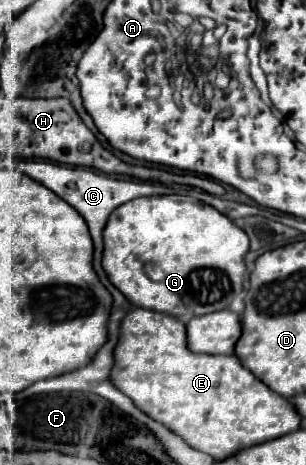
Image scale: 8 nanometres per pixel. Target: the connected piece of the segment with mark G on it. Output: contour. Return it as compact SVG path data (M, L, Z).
M149 196L131 200L111 212L103 230L103 270L109 282L139 308L169 316L201 316L225 310L243 290L243 256L249 250L247 234L227 216L191 196Z

